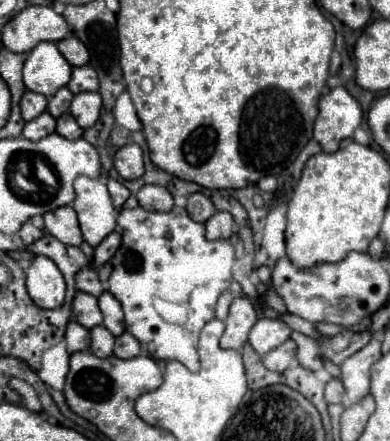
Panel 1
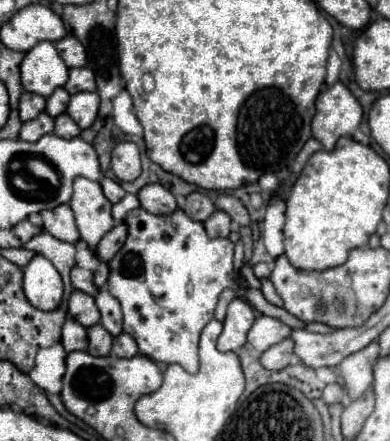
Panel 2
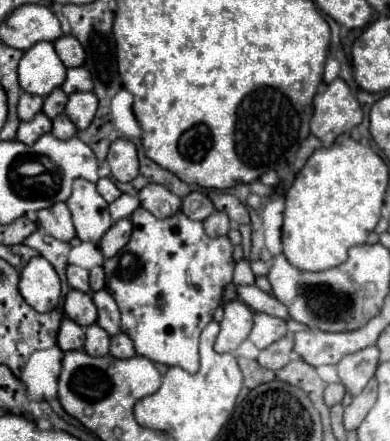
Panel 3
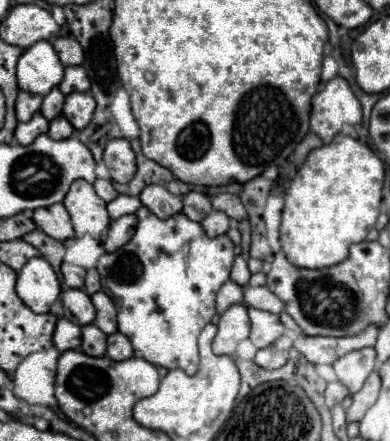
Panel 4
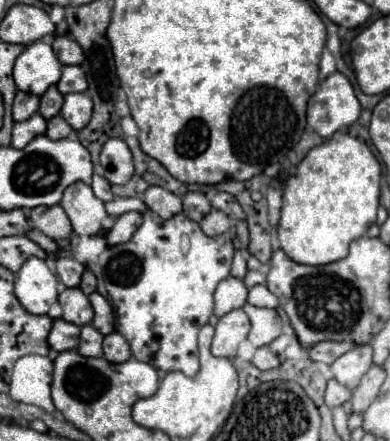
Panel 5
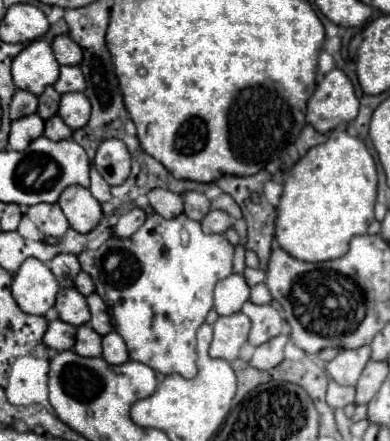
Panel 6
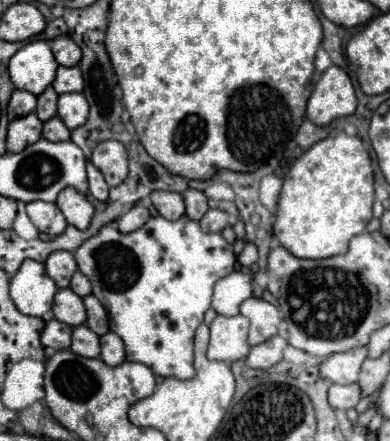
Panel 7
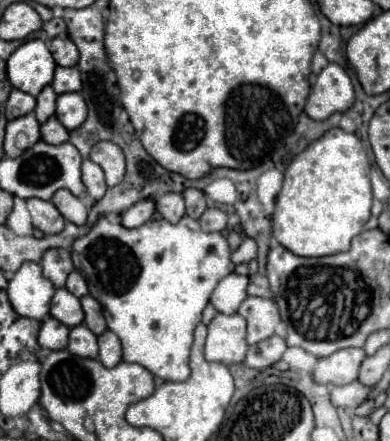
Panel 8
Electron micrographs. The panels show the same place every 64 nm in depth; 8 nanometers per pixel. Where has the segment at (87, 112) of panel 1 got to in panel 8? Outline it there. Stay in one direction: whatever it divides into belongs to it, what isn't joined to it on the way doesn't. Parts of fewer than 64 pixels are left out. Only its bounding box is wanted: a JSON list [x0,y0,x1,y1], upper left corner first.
[56,92,86,130]

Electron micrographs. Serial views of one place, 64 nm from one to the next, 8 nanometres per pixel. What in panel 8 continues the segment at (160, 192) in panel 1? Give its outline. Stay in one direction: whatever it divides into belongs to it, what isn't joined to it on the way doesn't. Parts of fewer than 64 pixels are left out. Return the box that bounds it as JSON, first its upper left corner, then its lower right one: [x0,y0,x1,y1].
[154,192,186,224]

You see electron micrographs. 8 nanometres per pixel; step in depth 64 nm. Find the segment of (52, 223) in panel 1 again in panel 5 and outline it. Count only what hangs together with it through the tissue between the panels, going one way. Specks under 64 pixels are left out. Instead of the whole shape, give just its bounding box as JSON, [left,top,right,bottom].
[30,204,72,240]

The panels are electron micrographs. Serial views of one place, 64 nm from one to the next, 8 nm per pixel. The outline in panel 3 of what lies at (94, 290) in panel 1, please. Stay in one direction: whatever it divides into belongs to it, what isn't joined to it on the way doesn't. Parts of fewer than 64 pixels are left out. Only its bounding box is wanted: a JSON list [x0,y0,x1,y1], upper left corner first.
[68,266,92,294]

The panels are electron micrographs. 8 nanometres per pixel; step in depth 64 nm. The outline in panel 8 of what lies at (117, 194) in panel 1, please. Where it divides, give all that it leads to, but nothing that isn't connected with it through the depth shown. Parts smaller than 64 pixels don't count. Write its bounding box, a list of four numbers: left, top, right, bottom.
[82,158,108,200]

